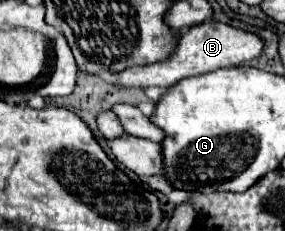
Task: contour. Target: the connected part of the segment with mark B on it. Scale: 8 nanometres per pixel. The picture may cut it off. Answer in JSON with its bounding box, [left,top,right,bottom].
[118,21,264,87]

